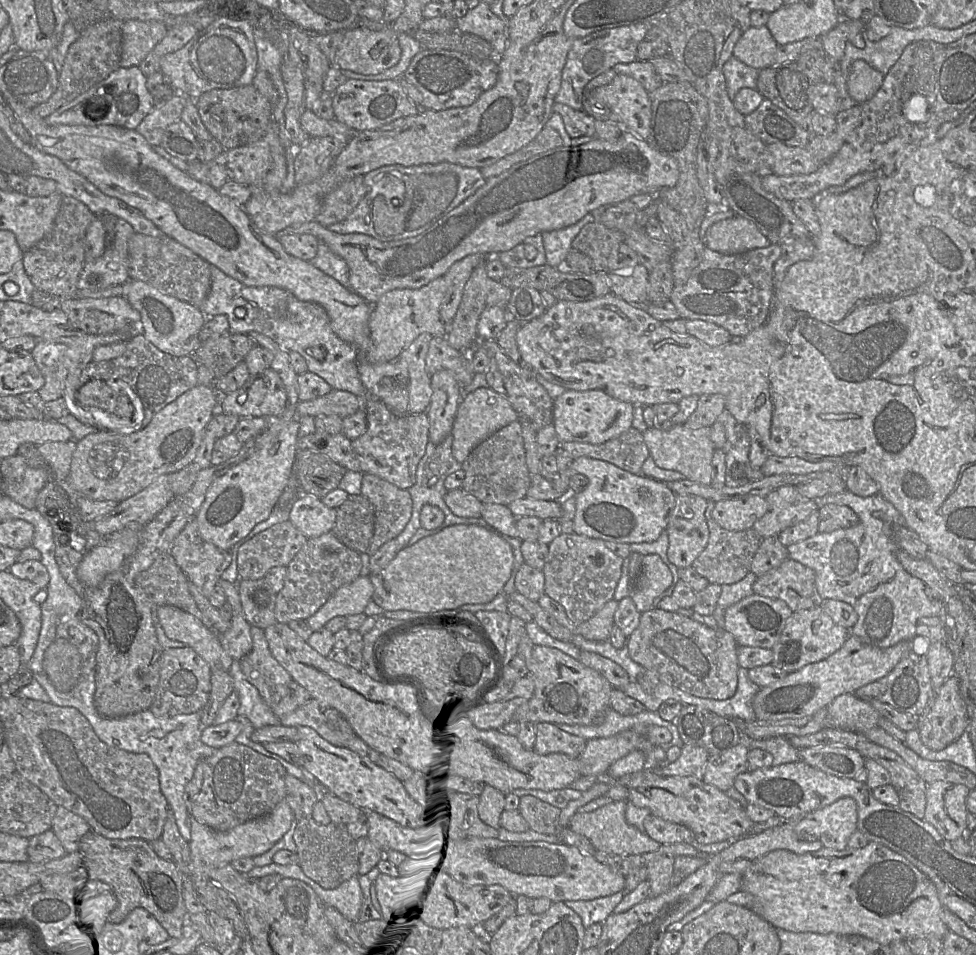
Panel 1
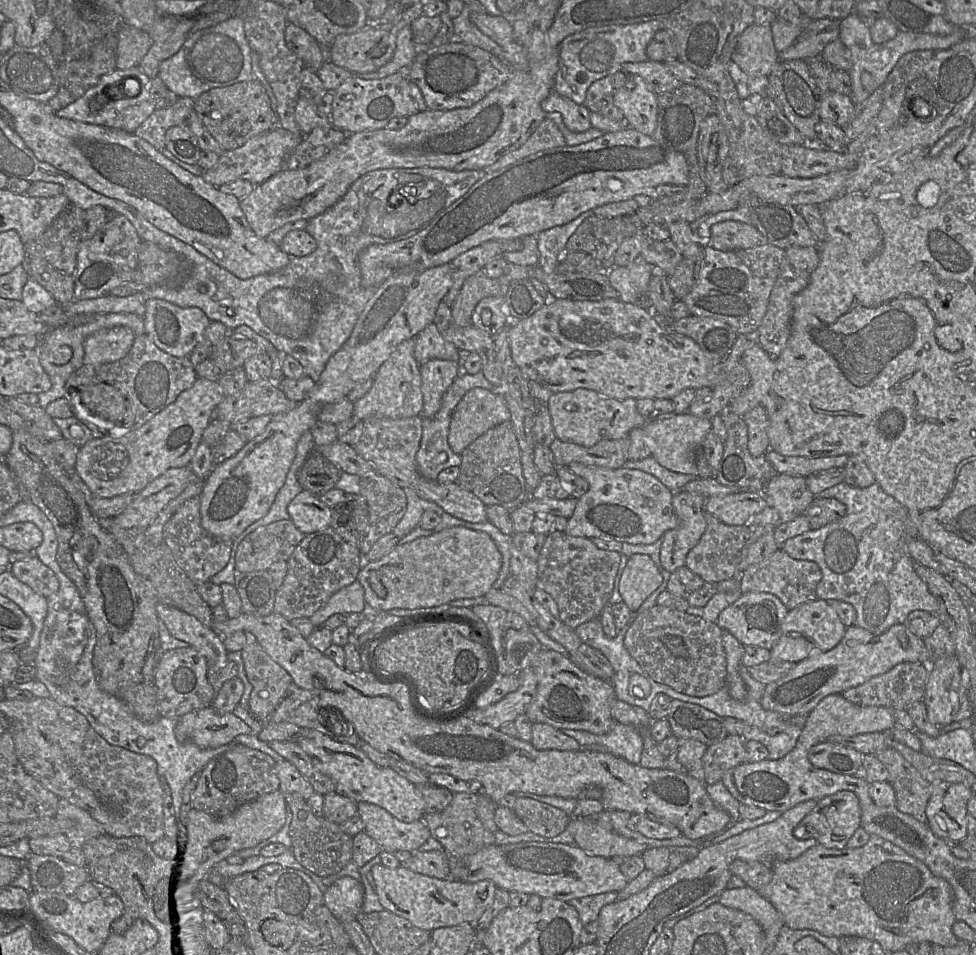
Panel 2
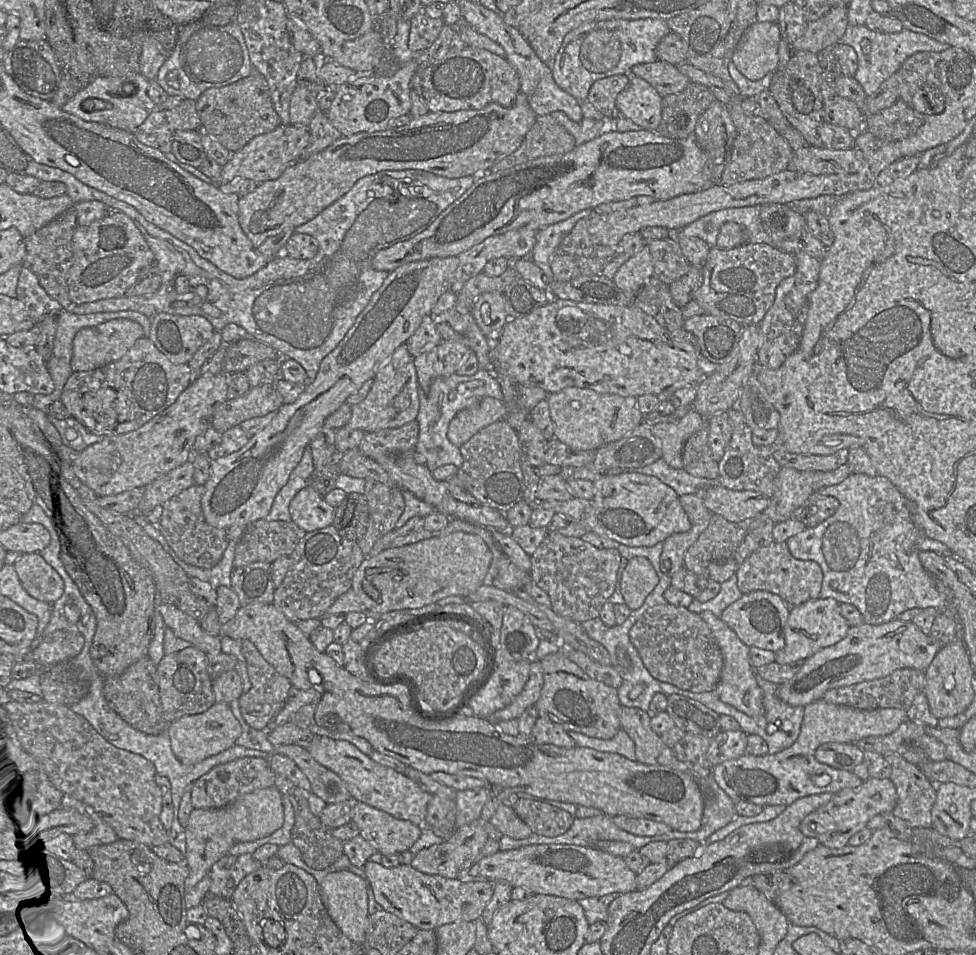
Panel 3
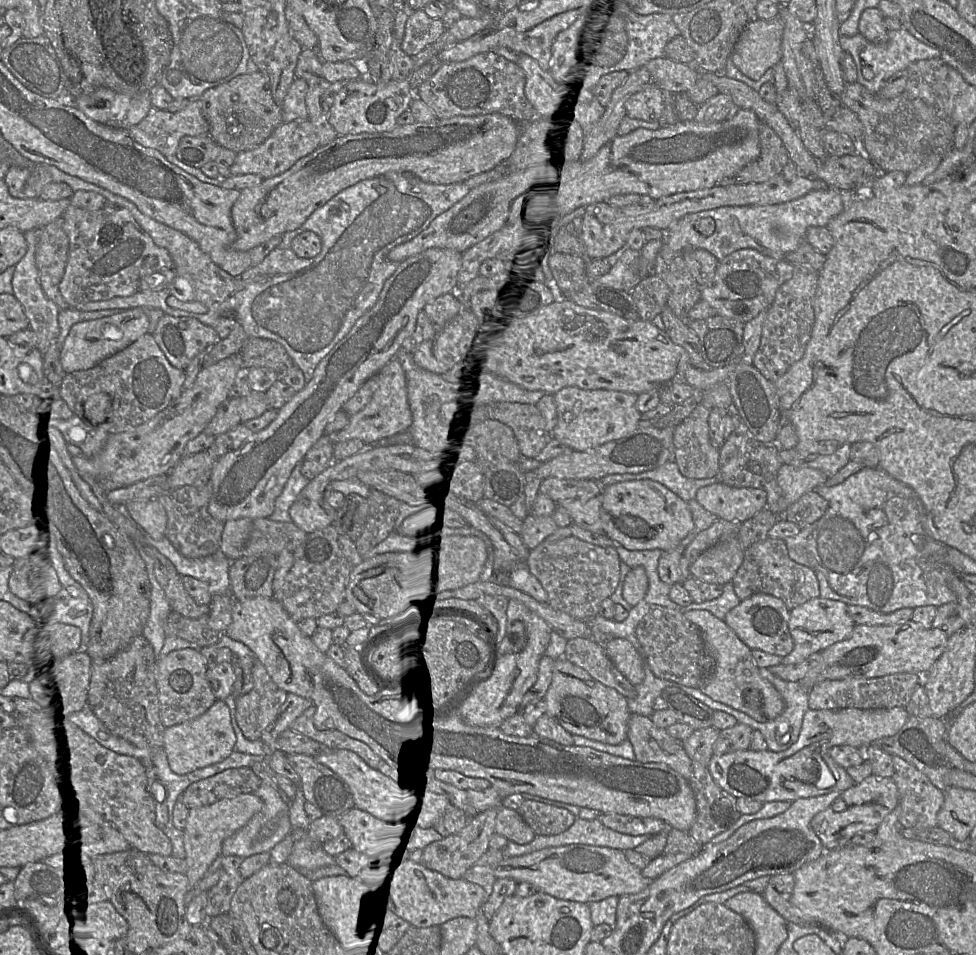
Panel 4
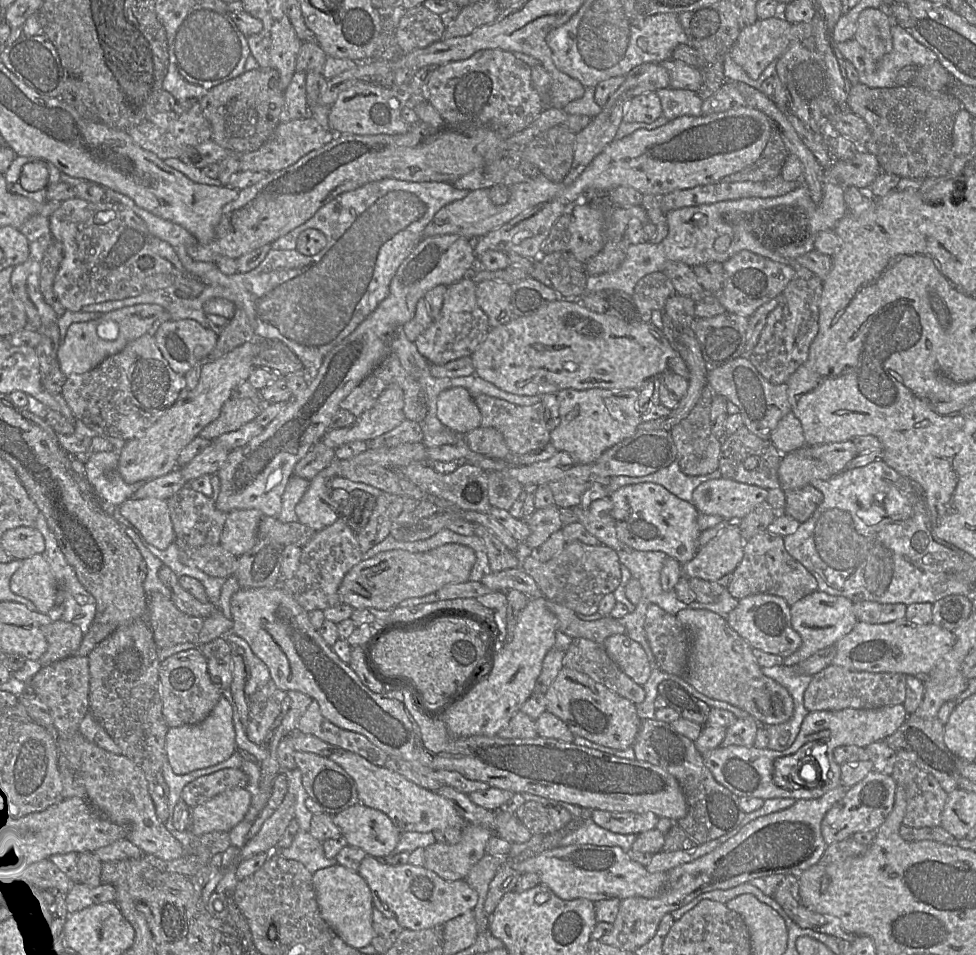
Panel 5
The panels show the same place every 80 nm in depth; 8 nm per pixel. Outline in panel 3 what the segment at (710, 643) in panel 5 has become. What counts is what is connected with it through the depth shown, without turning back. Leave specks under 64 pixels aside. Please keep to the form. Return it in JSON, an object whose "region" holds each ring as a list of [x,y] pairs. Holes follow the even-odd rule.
{"region":[[[703,611],[699,615],[709,626],[723,656],[723,668],[720,681],[714,690],[719,699],[723,703],[735,707],[748,716],[758,717],[763,715],[763,691],[757,683],[756,670],[750,662],[750,647],[744,644],[735,631],[711,611]]]}

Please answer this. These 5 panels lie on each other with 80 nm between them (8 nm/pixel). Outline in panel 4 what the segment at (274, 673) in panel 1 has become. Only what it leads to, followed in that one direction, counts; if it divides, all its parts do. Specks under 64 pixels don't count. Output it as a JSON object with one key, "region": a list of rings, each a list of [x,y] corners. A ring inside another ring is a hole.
{"region":[[[257,658],[251,674],[252,690],[236,698],[236,718],[244,736],[256,741],[261,739],[263,731],[276,717],[288,693],[276,685]]]}

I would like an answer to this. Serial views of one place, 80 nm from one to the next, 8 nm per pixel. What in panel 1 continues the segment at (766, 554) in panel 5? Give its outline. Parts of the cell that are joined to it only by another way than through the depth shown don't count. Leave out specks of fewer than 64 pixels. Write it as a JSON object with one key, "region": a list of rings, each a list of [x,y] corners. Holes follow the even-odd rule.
{"region":[[[790,557],[778,567],[757,577],[753,593],[780,599],[793,612],[816,608],[823,603],[816,588],[815,571]]]}

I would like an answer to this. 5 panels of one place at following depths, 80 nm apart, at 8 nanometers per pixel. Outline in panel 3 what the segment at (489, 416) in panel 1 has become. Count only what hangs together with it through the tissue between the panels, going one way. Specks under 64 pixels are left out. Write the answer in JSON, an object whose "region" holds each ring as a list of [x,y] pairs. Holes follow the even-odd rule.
{"region":[[[484,397],[478,405],[459,411],[450,422],[448,439],[461,447],[482,428],[506,419],[508,408],[502,400]]]}

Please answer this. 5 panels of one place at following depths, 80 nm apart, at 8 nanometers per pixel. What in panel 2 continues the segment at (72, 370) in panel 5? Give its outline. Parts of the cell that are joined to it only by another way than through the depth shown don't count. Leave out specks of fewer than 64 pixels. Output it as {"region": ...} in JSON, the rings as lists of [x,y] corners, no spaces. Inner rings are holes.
{"region":[[[123,326],[94,332],[84,341],[83,364],[105,364],[120,360],[131,349],[135,337],[130,328]]]}

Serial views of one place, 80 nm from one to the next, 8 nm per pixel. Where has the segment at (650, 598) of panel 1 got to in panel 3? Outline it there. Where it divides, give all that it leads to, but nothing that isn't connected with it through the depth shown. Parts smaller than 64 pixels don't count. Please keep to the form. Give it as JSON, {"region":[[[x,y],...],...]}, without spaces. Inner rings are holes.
{"region":[[[647,558],[630,559],[621,579],[621,594],[630,610],[639,609],[658,582],[659,577]]]}

